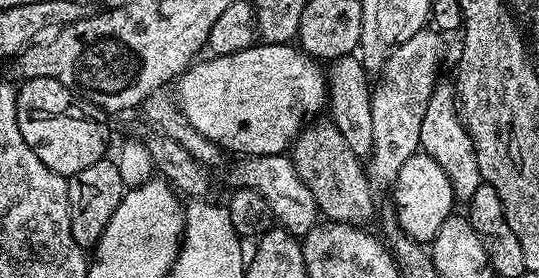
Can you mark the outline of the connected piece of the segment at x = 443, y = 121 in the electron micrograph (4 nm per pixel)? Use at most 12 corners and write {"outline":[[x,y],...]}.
{"outline":[[439,84],[420,149],[448,175],[455,202],[484,182],[458,118],[456,89]]}

